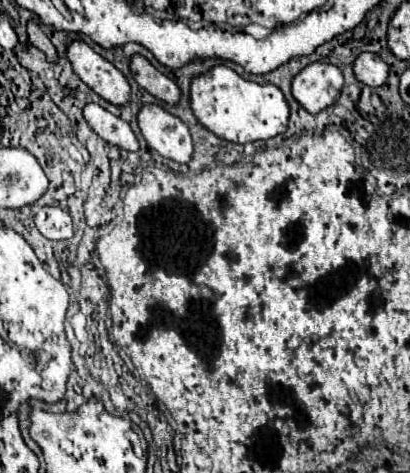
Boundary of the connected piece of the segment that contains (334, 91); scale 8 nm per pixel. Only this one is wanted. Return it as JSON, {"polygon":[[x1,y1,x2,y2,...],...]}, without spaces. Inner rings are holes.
{"polygon":[[314,62,294,76,292,94,310,114,318,114,340,98,342,86,344,76,338,66]]}

